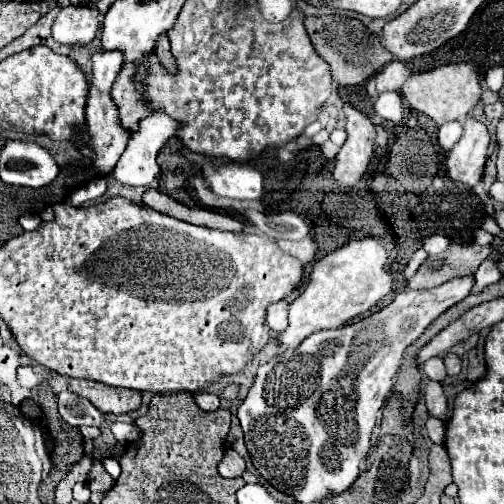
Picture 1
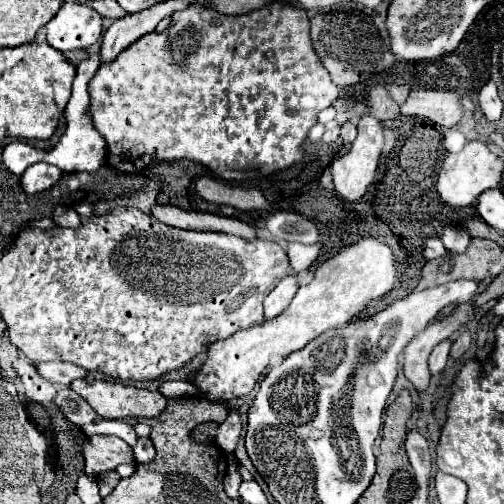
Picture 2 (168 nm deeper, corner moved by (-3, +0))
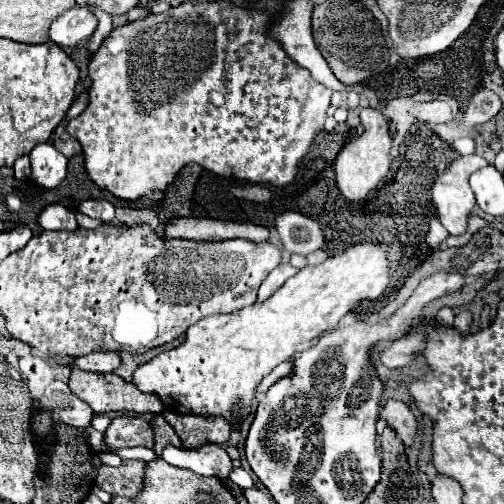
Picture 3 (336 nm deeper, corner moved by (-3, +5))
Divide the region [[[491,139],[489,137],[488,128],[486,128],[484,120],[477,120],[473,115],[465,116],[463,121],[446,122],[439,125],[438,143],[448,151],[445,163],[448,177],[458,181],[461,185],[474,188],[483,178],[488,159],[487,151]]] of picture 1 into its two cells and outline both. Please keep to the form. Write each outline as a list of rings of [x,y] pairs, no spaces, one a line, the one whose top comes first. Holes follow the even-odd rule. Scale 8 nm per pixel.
[[[471,114],[465,116],[461,123],[463,134],[448,151],[445,167],[452,180],[474,188],[483,178],[491,139],[484,120],[477,120]]]
[[[461,121],[446,122],[444,125],[439,125],[438,143],[444,150],[449,151],[456,144],[456,141],[461,138],[462,134],[463,126]]]

